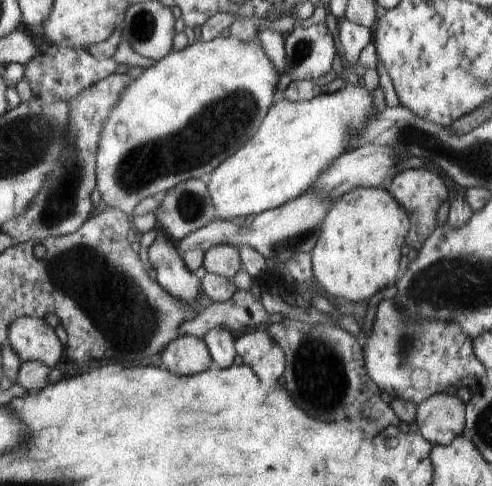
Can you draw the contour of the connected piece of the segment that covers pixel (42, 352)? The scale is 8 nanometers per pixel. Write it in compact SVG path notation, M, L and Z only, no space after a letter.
M21 317L10 324L9 346L21 362L39 361L52 369L62 358L65 346L44 319Z

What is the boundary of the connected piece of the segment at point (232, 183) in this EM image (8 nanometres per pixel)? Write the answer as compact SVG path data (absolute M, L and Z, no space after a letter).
M363 83L337 87L310 101L299 102L282 98L278 90L256 133L223 161L205 184L216 220L256 217L298 199L338 156L352 149L349 136L355 135L374 113L372 94L367 93Z

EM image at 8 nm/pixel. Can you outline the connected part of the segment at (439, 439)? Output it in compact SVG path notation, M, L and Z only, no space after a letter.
M435 393L417 405L419 434L432 445L451 444L465 428L465 403L446 393Z

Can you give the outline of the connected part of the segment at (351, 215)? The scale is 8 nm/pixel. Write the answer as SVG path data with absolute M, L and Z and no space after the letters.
M357 187L352 191L345 193L340 199L337 199L331 204L328 213L323 219L317 242L311 251L311 266L314 278L316 278L318 284L322 286L325 293L332 295L333 298L340 298L343 303L344 298L346 298L346 300L354 300L354 302L366 300L366 298L370 298L370 300L374 301L376 294L386 287L392 287L398 280L398 272L400 272L399 263L402 256L400 249L401 246L405 244L405 237L409 230L409 224L408 212L406 212L401 204L393 198L389 190L384 190L382 187Z

